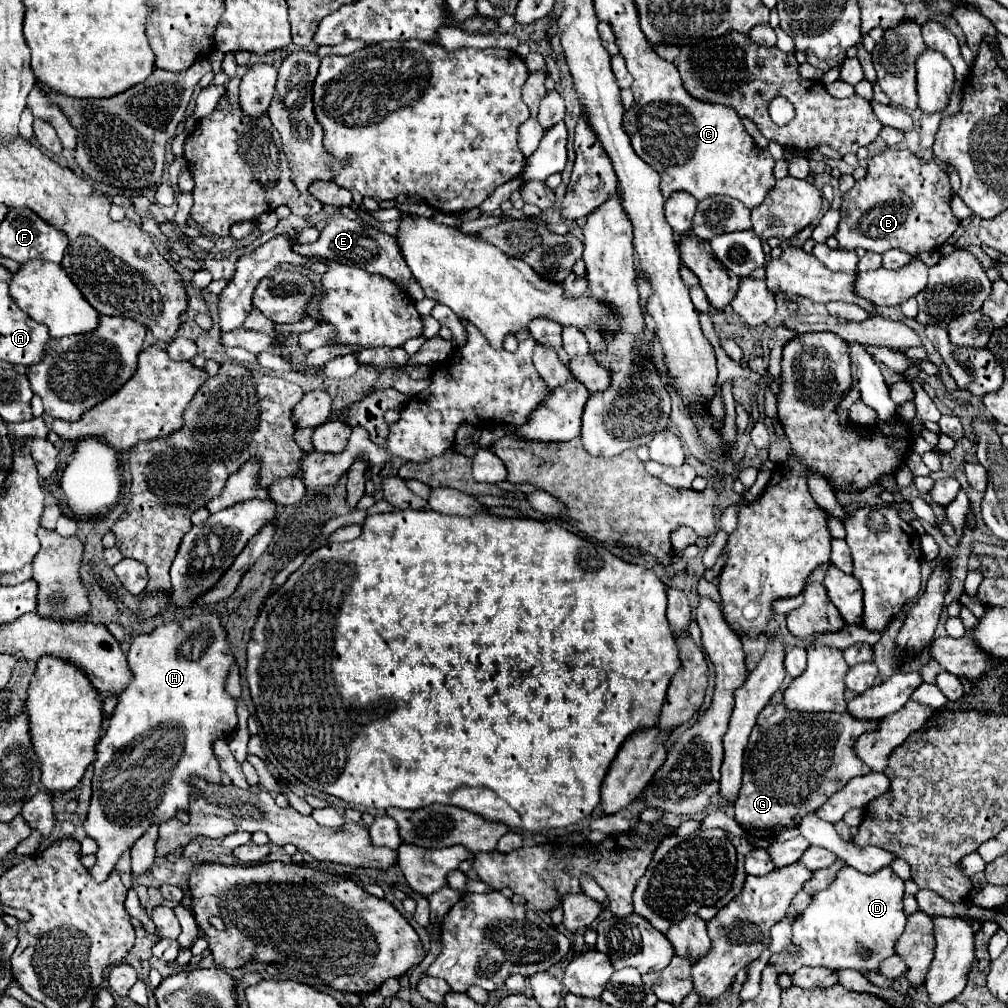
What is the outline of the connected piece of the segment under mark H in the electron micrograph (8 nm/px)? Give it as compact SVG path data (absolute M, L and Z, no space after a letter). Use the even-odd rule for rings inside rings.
M198 614L182 624L170 622L158 626L152 634L132 638L128 664L134 678L120 694L110 726L96 746L92 798L88 816L82 824L84 832L98 844L98 862L90 868L96 882L102 882L110 874L122 852L130 850L152 824L160 826L176 818L178 812L190 810L194 778L204 778L216 786L220 784L222 772L212 752L212 742L214 738L232 736L238 726L238 702L226 692L226 678L234 662L236 660L226 642L226 632L220 628L216 614Z

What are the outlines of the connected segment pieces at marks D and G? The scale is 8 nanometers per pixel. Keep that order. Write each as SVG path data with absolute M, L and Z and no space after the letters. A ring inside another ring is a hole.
M844 866L836 880L822 892L814 894L812 904L796 916L792 924L790 946L774 954L770 962L778 972L792 974L802 966L822 966L830 970L852 968L860 974L878 972L880 962L894 956L894 946L906 926L906 914L902 910L904 880L896 876L890 866L876 874L862 874L852 866ZM798 946L800 952L790 956L790 948Z
M768 704L762 708L758 714L758 722L750 734L746 754L744 754L744 776L742 776L742 788L740 794L734 802L734 818L736 822L756 838L776 838L784 828L798 826L800 820L806 814L816 812L834 792L842 790L848 780L860 774L868 774L870 768L860 762L852 746L856 744L858 736L874 730L876 722L858 722L850 714L834 714L834 712L824 712L824 714L796 714L796 712L786 712L784 704Z

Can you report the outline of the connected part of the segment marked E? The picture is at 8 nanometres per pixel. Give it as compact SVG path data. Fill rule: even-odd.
M334 214L330 224L320 232L320 238L312 244L294 244L292 250L296 250L302 256L322 256L328 258L332 262L340 262L346 266L360 266L372 274L382 274L394 282L404 282L410 284L412 280L412 272L406 266L406 260L400 252L398 246L398 238L384 234L384 232L376 232L376 230L362 230L362 226L354 220L344 218L342 214Z

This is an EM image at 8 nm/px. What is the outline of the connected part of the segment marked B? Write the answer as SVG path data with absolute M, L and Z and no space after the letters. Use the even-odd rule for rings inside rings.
M888 150L868 160L866 178L858 180L852 190L844 194L840 206L840 224L834 232L842 250L868 250L884 254L886 250L902 250L912 256L920 252L938 252L946 240L956 232L960 220L950 210L950 184L948 174L936 164L916 158L910 150Z

